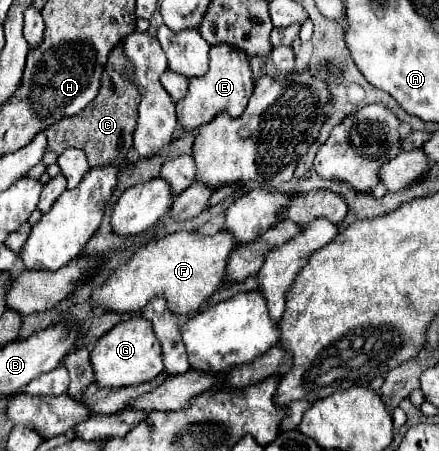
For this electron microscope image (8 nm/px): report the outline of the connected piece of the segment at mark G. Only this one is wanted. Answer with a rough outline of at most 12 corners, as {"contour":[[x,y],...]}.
{"contour":[[130,317],[90,353],[94,385],[120,389],[162,373],[146,317]]}

